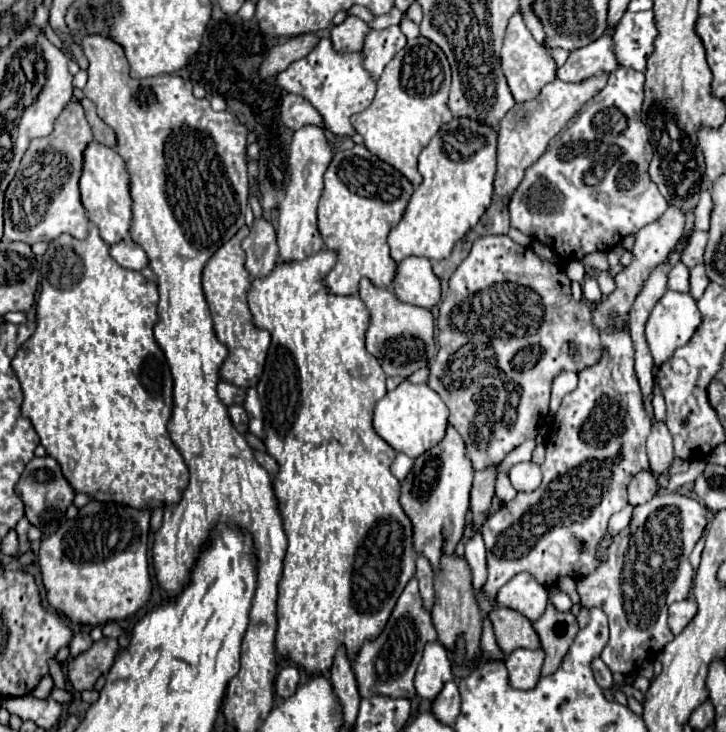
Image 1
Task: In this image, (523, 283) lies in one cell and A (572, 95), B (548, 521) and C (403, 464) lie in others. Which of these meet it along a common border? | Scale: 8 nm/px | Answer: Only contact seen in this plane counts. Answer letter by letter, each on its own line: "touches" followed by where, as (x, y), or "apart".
A: touches (470, 249)
B: touches (599, 356)
C: apart

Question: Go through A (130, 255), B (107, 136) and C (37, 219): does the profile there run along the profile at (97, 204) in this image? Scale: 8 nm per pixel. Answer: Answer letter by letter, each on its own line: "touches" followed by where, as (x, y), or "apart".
A: touches (119, 240)
B: touches (104, 144)
C: touches (78, 184)

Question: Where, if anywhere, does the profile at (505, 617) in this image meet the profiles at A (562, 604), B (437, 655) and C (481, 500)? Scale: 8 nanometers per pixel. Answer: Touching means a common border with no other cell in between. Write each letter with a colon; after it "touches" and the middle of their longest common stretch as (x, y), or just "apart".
A: apart
B: apart
C: apart

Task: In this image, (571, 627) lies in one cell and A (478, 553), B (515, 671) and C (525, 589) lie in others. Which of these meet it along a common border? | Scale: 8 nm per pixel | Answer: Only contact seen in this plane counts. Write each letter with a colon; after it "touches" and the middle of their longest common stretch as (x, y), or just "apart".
A: apart
B: touches (543, 661)
C: touches (542, 613)

